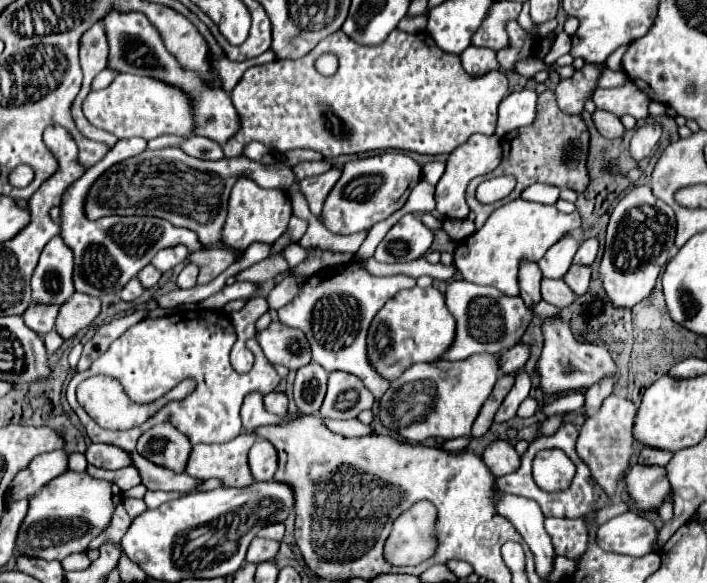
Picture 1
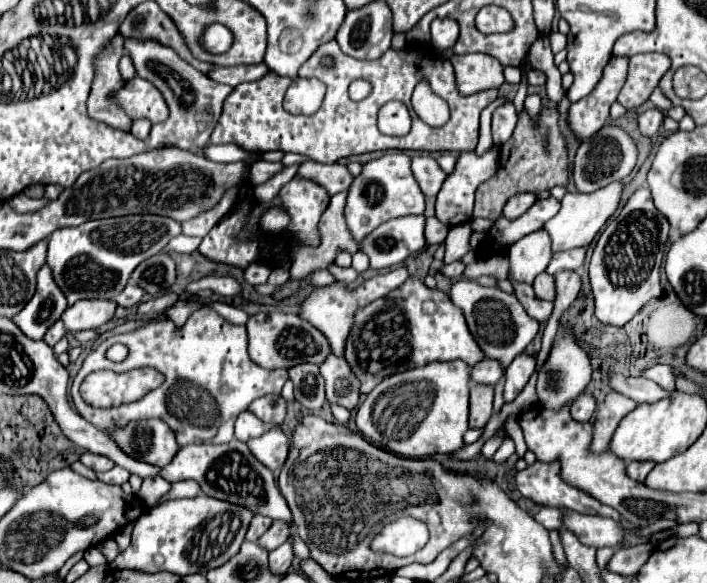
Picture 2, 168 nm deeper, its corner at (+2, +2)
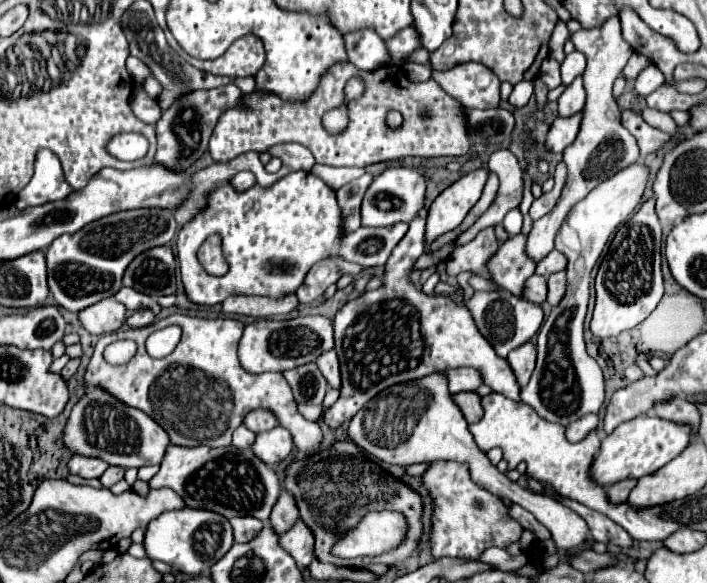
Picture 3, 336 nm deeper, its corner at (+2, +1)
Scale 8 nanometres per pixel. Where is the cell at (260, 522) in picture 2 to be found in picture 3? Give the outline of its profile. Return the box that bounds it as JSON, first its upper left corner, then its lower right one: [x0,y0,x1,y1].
[230,516,262,542]

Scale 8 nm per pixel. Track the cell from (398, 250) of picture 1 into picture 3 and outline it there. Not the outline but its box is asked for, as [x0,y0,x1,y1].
[178,172,408,306]

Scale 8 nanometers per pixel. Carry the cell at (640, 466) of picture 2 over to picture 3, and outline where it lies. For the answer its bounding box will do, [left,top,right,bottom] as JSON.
[606,482,636,504]

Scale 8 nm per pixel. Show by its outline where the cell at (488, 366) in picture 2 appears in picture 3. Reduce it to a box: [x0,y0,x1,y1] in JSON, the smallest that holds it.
[446,368,482,394]

